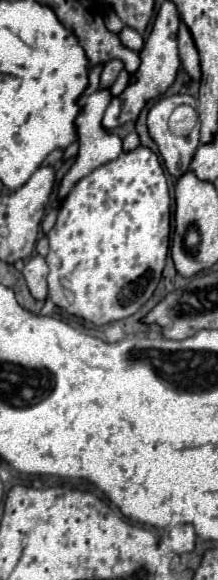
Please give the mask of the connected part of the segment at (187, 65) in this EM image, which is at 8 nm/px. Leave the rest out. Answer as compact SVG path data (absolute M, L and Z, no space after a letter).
M181 24L181 28L179 28L179 58L181 58L183 70L191 76L191 80L199 82L201 80L199 56L197 56L197 48L195 48L195 44L191 40L191 34L189 34L185 24Z

